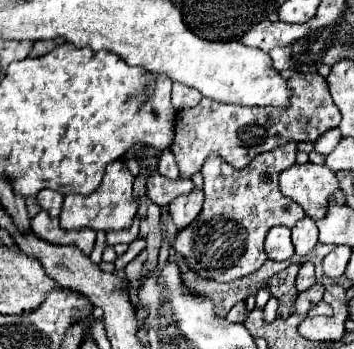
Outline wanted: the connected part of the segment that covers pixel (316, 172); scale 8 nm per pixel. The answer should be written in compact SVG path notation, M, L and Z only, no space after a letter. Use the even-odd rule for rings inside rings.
M312 162L294 164L282 170L278 182L282 194L300 204L310 218L322 218L326 214L328 198L338 190L334 172Z

